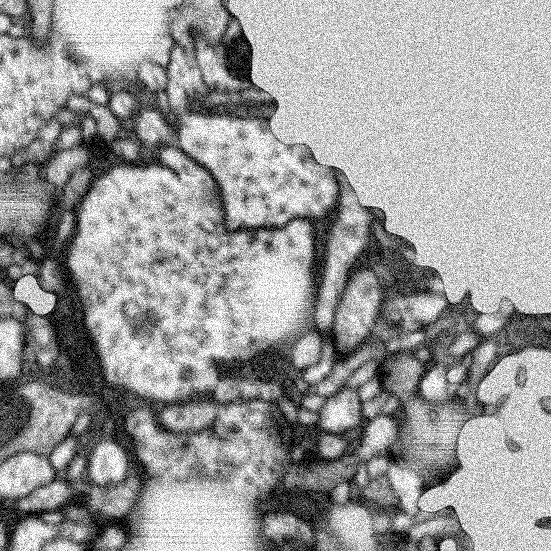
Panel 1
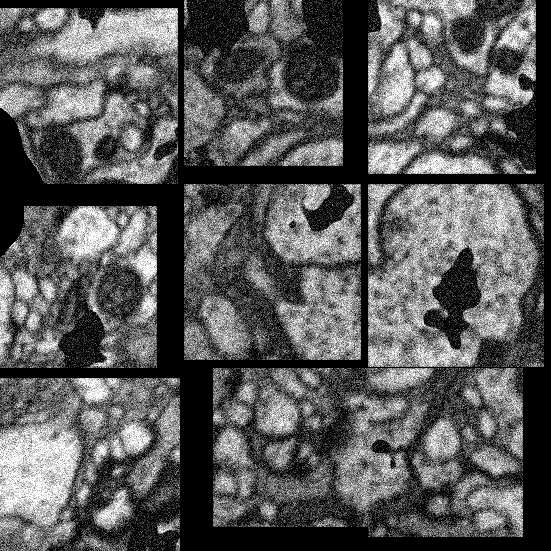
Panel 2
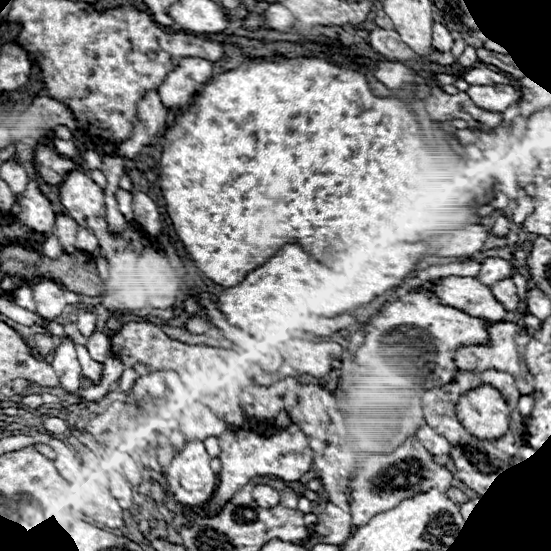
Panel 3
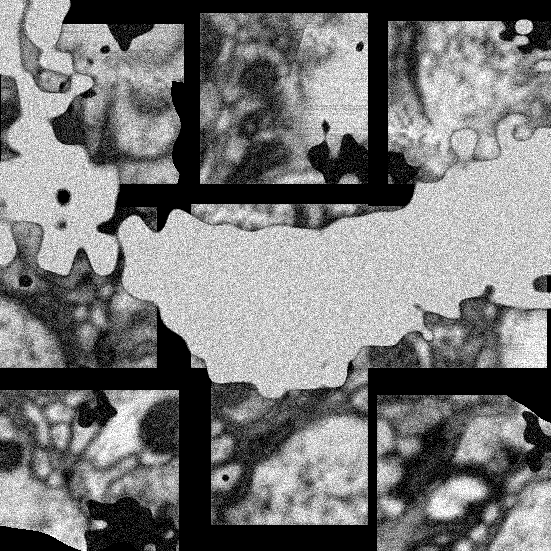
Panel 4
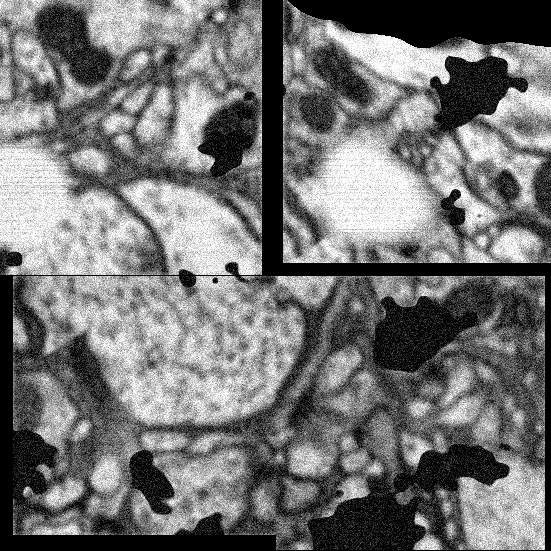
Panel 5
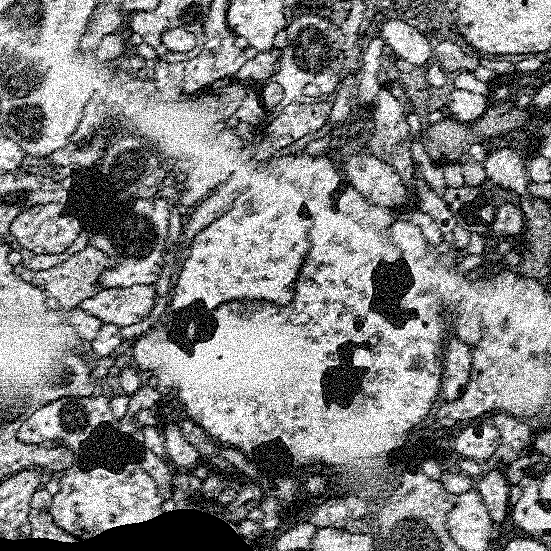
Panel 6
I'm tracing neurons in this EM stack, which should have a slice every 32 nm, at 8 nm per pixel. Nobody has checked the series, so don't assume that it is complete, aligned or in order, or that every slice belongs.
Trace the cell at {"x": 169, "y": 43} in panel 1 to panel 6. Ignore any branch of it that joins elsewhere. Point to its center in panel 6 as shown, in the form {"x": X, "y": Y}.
{"x": 88, "y": 327}

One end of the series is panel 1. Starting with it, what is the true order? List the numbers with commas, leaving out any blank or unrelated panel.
1, 6, 2, 3, 5, 4

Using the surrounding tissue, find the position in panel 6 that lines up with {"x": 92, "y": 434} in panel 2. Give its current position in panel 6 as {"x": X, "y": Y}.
{"x": 466, "y": 60}

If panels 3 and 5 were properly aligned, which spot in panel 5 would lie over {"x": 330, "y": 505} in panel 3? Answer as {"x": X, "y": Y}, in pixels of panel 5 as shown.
{"x": 408, "y": 127}

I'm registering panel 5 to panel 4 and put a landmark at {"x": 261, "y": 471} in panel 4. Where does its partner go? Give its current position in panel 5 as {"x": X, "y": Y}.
{"x": 95, "y": 343}

